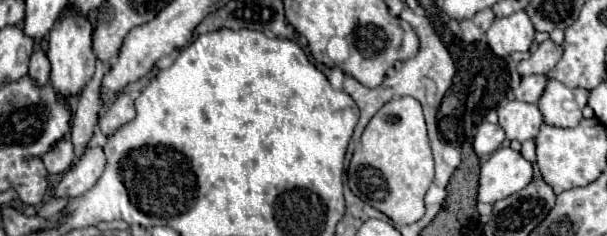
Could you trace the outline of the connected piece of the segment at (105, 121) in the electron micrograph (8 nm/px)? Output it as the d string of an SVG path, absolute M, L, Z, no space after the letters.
M123 92L111 102L111 106L109 104L105 106L99 118L99 126L105 136L111 136L115 130L119 130L133 118L135 118L135 102L127 92Z

